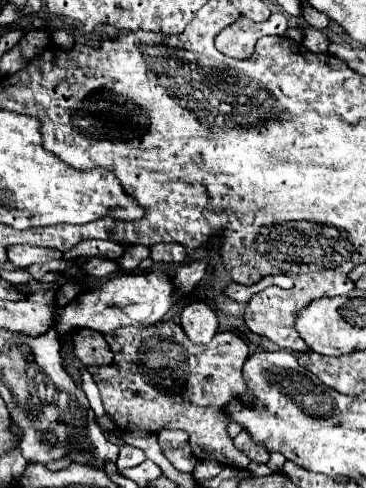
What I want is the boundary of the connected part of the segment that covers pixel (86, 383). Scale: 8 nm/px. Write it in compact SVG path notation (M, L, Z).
M83 368L81 370L80 380L81 387L86 393L87 399L89 401L89 407L94 411L97 416L106 416L107 413L104 410L98 386L96 385L92 375L87 370L87 368Z

